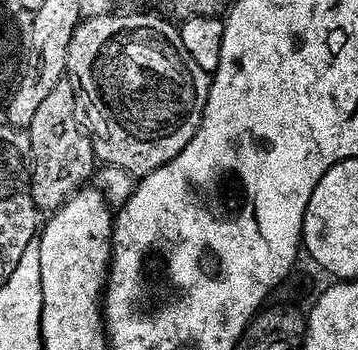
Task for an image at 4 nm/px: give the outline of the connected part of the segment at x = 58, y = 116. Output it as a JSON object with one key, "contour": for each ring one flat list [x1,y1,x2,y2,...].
{"contour":[[65,78,50,90,50,95,38,106,27,128,32,147,32,197,37,209,61,208,72,195,93,179,98,161,92,149,92,138,84,131,76,110,76,89]]}

